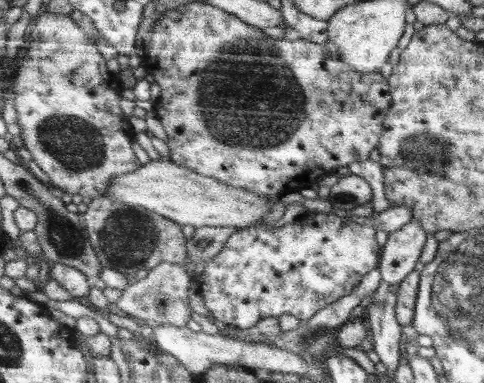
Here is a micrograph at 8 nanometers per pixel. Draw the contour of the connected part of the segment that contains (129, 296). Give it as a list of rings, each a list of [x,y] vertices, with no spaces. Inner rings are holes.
[[[160,262],[158,266],[146,274],[137,277],[134,284],[129,284],[115,302],[120,308],[139,322],[156,322],[156,324],[172,324],[172,326],[186,327],[192,316],[192,309],[188,305],[188,288],[193,278],[182,264]]]

